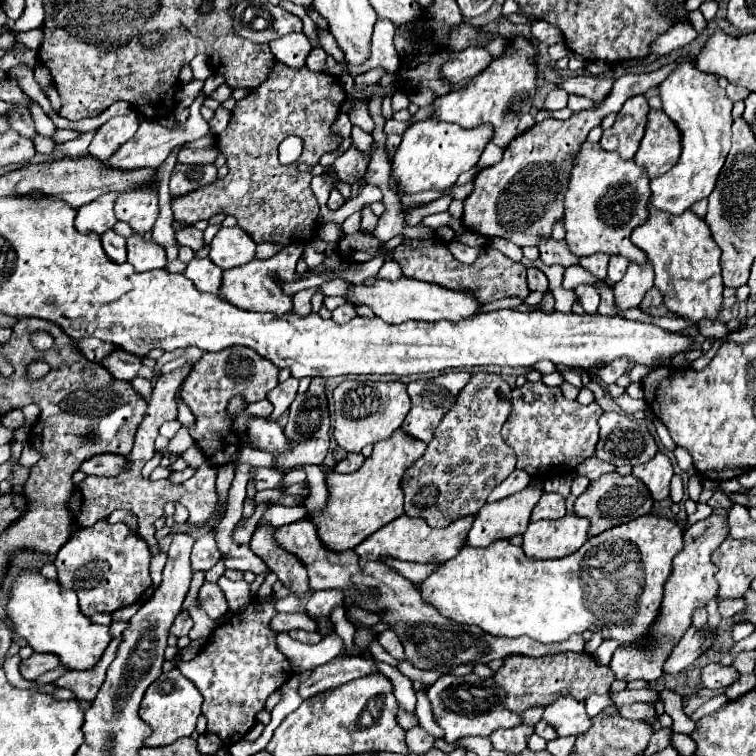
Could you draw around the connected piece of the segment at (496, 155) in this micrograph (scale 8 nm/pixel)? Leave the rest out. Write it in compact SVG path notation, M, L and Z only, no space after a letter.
M492 142L484 148L482 156L480 156L480 162L478 162L478 168L486 168L486 166L492 166L496 164L498 160L502 160L502 148L494 146Z

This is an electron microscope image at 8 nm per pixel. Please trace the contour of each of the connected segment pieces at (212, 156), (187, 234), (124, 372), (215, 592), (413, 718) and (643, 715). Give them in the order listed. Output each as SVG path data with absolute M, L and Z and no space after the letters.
M182 148L182 150L178 150L176 160L180 164L212 164L216 160L216 148L208 148L208 150Z
M186 226L176 232L176 240L180 246L188 246L196 252L202 248L202 230L198 230L196 226Z
M114 350L114 354L108 354L106 358L102 358L100 366L104 366L114 378L118 380L134 380L136 372L142 368L140 358L134 354L126 354L124 350Z
M204 582L204 586L200 588L200 594L198 594L198 604L206 610L206 614L208 614L212 620L218 620L220 616L224 616L224 614L228 612L226 596L224 596L224 592L220 590L218 584Z
M398 706L398 726L402 726L402 730L408 732L410 728L418 726L418 716L406 712L402 706Z
M642 702L630 704L630 706L622 706L618 710L620 710L622 718L628 718L628 720L650 720L650 718L654 718L654 706L642 704Z

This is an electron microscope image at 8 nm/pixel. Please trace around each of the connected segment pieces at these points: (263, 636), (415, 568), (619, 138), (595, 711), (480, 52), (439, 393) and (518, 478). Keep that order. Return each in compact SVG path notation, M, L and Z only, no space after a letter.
M268 596L268 600L260 600L254 598L242 612L238 612L234 618L230 618L228 622L224 622L222 626L218 626L212 636L206 640L206 646L200 650L200 654L190 660L190 662L176 662L176 668L194 682L194 686L200 690L200 694L204 696L204 706L202 706L202 714L208 720L208 732L218 734L224 742L224 746L232 746L234 742L242 740L246 736L246 732L256 724L256 714L260 710L264 710L266 698L276 692L290 676L290 664L288 658L278 650L276 646L276 634L270 630L270 620L276 614L274 610L274 596Z
M390 558L386 564L396 572L400 572L402 576L406 576L408 580L414 580L414 576L430 576L432 572L436 572L436 564L414 564L414 562L398 562L398 560L394 562L394 558Z
M644 96L628 98L624 108L618 112L614 126L604 130L600 140L602 148L618 152L624 160L632 160L644 136L648 112L650 112L650 106Z
M592 694L586 698L586 708L588 708L588 714L590 716L598 716L602 710L606 710L608 706L614 706L614 702L610 702L610 696L608 694Z
M470 46L460 52L452 52L446 66L442 68L442 78L450 78L450 84L458 84L474 74L482 72L490 64L492 56L480 46Z
M448 372L448 374L440 374L438 378L432 380L416 380L408 384L408 394L412 398L412 408L406 416L406 420L402 422L402 430L406 434L410 434L416 440L422 442L430 442L430 438L434 436L436 426L440 424L442 416L448 412L448 408L454 404L458 392L464 388L464 384L470 380L468 372Z
M514 470L502 484L498 484L490 496L488 496L488 502L496 502L496 500L502 500L514 492L520 492L528 486L528 474L524 470Z

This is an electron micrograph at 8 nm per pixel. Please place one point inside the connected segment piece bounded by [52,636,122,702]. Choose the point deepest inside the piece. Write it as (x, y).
(85, 685)

